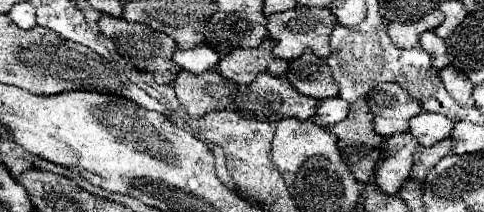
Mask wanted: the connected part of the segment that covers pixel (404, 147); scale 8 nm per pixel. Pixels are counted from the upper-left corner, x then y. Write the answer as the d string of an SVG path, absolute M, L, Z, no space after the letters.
M408 132L394 134L384 140L382 152L386 152L386 156L376 162L374 170L374 182L384 194L396 194L400 184L408 178L416 146L418 142Z

